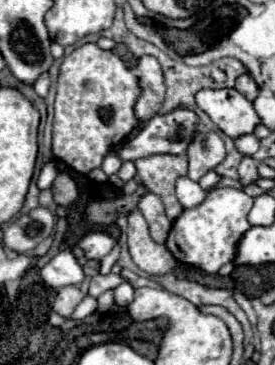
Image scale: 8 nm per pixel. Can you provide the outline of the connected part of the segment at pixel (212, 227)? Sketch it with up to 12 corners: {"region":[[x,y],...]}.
{"region":[[213,187],[177,217],[165,245],[218,273],[249,231],[253,197]]}

